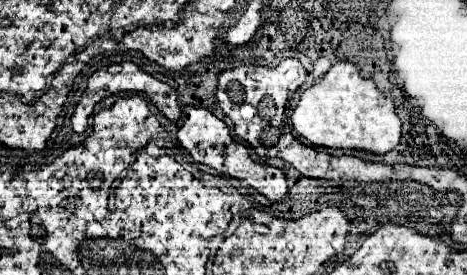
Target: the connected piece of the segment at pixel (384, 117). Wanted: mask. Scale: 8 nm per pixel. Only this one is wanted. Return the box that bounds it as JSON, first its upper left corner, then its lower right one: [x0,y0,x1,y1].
[292,61,400,153]

